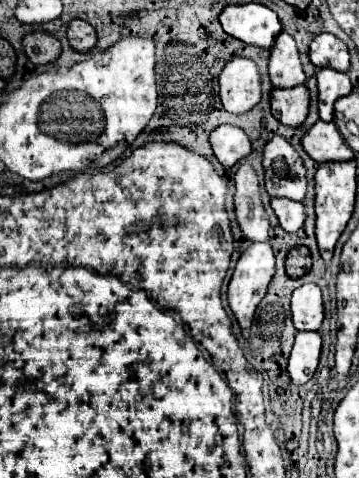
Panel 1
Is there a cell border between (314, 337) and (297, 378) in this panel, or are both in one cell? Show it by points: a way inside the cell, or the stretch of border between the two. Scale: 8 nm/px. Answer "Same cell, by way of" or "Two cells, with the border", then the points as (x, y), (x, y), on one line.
Same cell, by way of (297, 373)

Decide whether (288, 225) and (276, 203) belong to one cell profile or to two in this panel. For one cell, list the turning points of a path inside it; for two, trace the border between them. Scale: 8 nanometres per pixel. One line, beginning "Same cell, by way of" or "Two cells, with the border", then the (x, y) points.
Same cell, by way of (286, 225)

